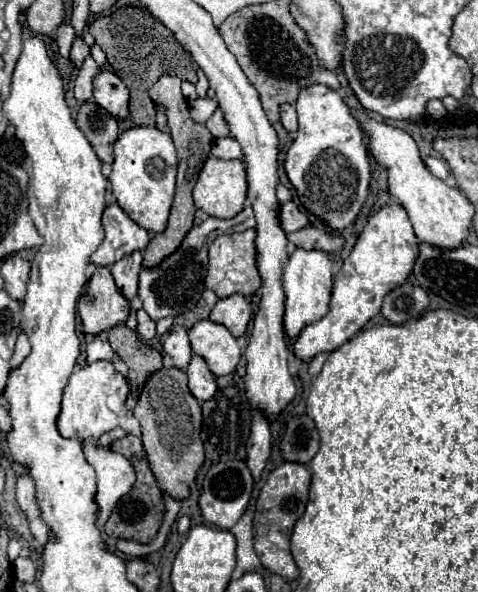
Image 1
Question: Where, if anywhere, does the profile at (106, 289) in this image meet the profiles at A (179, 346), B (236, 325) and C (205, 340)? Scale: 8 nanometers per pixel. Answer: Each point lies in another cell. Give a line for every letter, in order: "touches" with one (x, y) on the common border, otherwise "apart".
A: apart
B: apart
C: apart

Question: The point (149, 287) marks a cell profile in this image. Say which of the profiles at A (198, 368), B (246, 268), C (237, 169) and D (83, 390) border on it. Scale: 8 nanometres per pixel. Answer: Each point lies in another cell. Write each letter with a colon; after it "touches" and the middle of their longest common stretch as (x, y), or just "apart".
A: apart
B: touches (212, 242)
C: touches (232, 216)
D: apart

